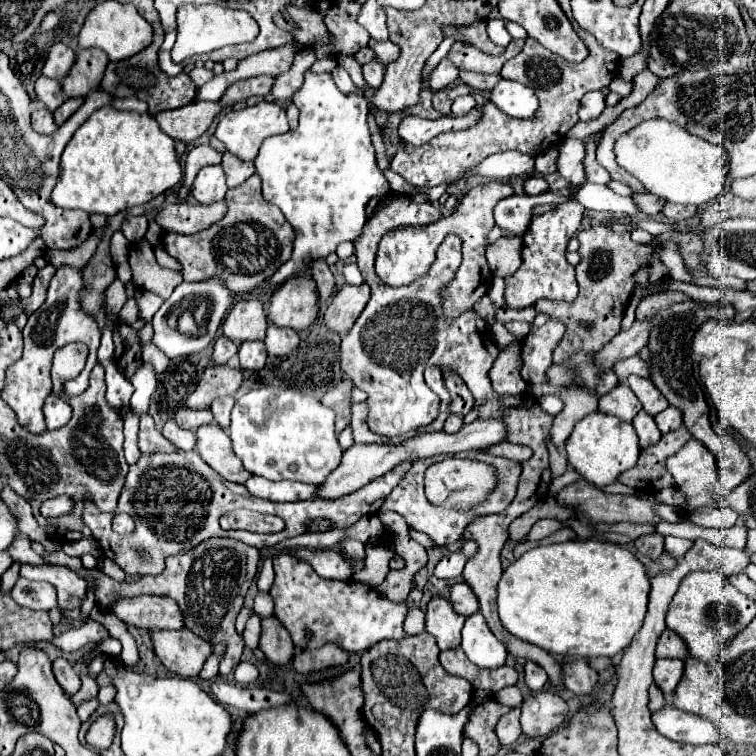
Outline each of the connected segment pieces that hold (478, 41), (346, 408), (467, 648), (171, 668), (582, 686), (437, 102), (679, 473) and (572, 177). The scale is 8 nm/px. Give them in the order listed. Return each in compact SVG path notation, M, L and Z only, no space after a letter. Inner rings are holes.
M477 21L473 25L469 25L463 33L459 33L459 27L445 27L445 37L457 37L457 41L467 41L473 43L475 47L479 47L481 51L489 53L489 55L499 55L503 51L503 47L495 45L489 35L487 35L487 25L485 21Z
M343 377L339 387L327 391L321 400L323 405L331 407L337 413L337 423L335 423L337 433L341 433L351 423L351 389L353 383L347 377Z
M473 613L465 619L463 625L463 641L461 641L461 649L465 651L465 655L469 657L469 661L473 661L479 667L501 667L505 665L505 657L507 657L507 649L503 647L503 643L499 639L495 639L495 635L489 631L485 619L481 613Z
M167 629L167 631L153 631L153 651L169 673L197 679L213 647L193 631Z
M571 661L563 665L563 685L575 695L589 695L597 683L597 673L587 661Z
M459 85L459 87L453 87L453 89L441 89L433 95L433 109L441 115L449 115L449 109L453 105L453 99L459 97L459 95L465 95L465 85Z
M691 439L683 449L665 461L665 467L673 475L675 489L687 497L685 507L679 509L683 515L691 515L703 507L715 507L711 485L717 481L717 467L715 457L703 443Z
M565 139L559 147L557 157L557 173L571 183L571 187L577 187L585 183L585 171L583 171L583 157L585 157L585 141L587 139Z

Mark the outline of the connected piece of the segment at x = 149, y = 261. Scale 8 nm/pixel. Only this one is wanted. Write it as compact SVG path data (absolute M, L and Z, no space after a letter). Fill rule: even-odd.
M139 241L129 251L129 263L133 269L133 283L139 289L151 291L161 299L169 299L173 289L183 281L179 271L163 269L153 255L153 249L147 241Z

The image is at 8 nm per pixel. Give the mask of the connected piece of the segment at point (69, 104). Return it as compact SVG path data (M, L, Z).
M79 97L79 99L67 99L67 101L53 113L55 123L61 125L63 121L67 121L67 119L69 119L69 117L83 105L83 101L85 101L85 99L81 99L81 97Z

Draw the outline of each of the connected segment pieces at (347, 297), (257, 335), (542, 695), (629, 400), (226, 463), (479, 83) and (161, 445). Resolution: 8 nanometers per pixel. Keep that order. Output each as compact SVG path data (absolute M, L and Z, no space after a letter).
M367 283L363 285L343 285L337 295L333 297L333 301L329 303L327 311L325 311L325 325L339 333L345 335L355 319L359 317L359 313L363 311L363 307L369 301L369 287Z
M241 299L223 321L223 335L233 343L265 339L267 315L259 299Z
M539 691L521 705L521 729L527 737L547 737L559 729L569 715L567 703L553 691Z
M619 383L599 399L599 411L615 415L621 421L629 423L641 411L641 403L627 383Z
M217 423L201 425L197 429L195 451L211 469L231 483L245 483L251 477L251 473L241 467L241 459L233 453L229 435Z
M460 71L460 79L470 87L478 91L492 89L500 80L500 75L482 75L471 71Z
M149 413L141 415L139 425L139 449L141 453L171 453L175 447L155 429L153 417Z

